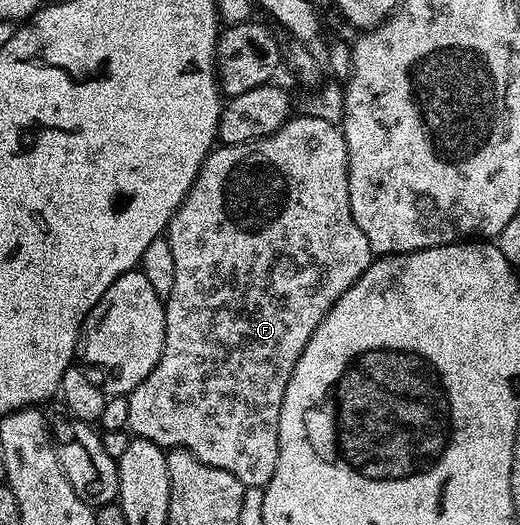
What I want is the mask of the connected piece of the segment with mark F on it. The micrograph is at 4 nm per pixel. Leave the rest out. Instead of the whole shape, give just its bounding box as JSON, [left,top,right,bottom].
[127,115,374,489]

